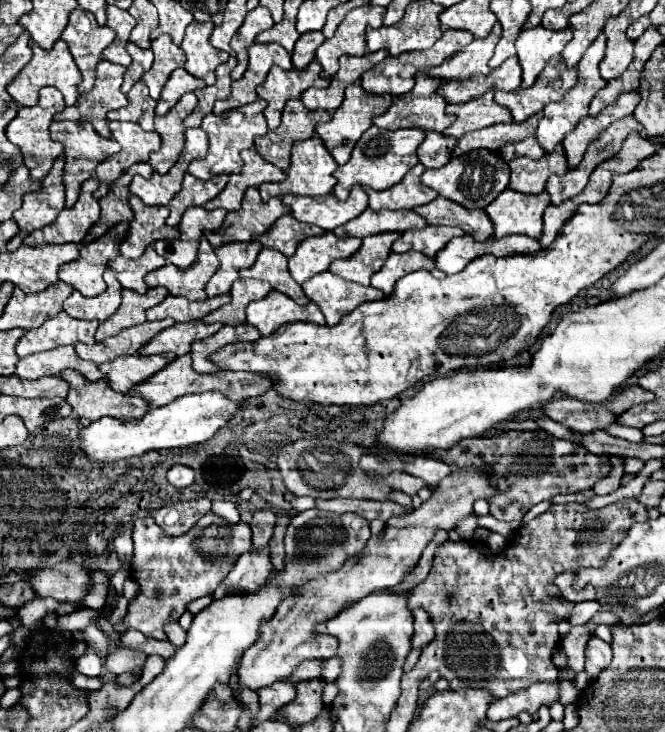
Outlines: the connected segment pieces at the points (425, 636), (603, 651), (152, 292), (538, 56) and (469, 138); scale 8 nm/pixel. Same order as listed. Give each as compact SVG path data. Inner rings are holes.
M422 608L414 610L414 636L412 636L412 648L422 650L426 644L434 640L434 628L428 612Z
M590 636L588 646L586 646L586 674L588 678L596 678L612 660L612 652L610 652L610 644Z
M162 286L150 288L144 294L138 294L134 290L122 290L122 304L106 322L98 326L96 342L102 342L104 338L114 336L128 326L142 324L146 320L146 310L160 304L166 296L168 296L168 290Z
M542 26L522 30L518 40L516 40L516 50L518 50L518 60L522 66L522 84L520 90L530 88L546 62L564 50L564 46L570 42L572 32L570 28L554 32L546 30Z
M538 112L536 116L530 116L528 122L524 122L524 124L516 124L516 122L496 124L496 126L490 126L490 128L484 128L484 130L464 134L458 140L452 156L458 158L458 156L462 156L466 152L472 152L472 150L478 150L478 148L498 150L500 146L504 146L508 142L516 142L516 140L522 140L522 138L534 136L536 124L540 122L540 118L542 118L542 112Z

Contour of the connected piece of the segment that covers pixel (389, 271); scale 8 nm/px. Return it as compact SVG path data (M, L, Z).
M410 250L404 254L390 254L386 264L372 276L370 286L384 292L384 296L388 296L402 276L416 272L416 270L428 270L428 272L436 274L434 260L416 250Z

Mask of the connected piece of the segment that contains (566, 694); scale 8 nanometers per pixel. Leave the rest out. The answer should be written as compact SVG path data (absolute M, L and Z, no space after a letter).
M559 676L558 681L560 682L559 702L564 706L567 704L575 704L580 693L579 690L566 678Z

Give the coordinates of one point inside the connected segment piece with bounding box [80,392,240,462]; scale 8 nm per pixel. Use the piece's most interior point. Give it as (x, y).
(188, 421)

